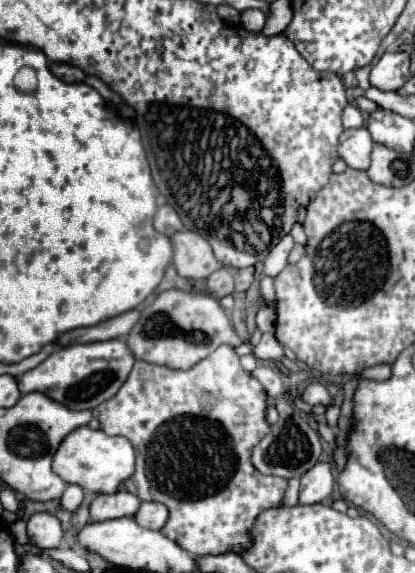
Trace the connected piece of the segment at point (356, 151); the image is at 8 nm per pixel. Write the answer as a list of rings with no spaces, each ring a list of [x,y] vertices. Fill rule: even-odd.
[[[366,127],[358,129],[346,129],[340,135],[340,145],[338,145],[338,155],[340,159],[346,161],[348,167],[352,169],[368,169],[370,165],[370,151],[372,151],[372,139]]]

